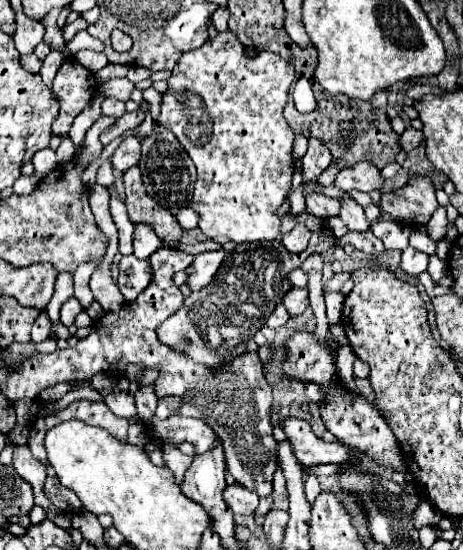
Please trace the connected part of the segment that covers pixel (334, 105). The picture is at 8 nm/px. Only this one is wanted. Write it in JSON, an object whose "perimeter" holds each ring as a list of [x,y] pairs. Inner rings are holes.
{"perimeter":[[[315,89],[317,95],[317,109],[311,113],[299,113],[293,105],[293,101],[287,103],[283,115],[293,133],[303,131],[307,137],[319,137],[325,141],[325,145],[331,149],[333,163],[331,167],[319,177],[321,187],[333,185],[337,173],[357,161],[371,161],[375,165],[387,165],[393,163],[397,153],[401,151],[399,135],[391,129],[389,117],[385,113],[387,105],[387,93],[377,93],[373,101],[353,101],[349,97],[333,97],[325,93],[323,89]]]}

